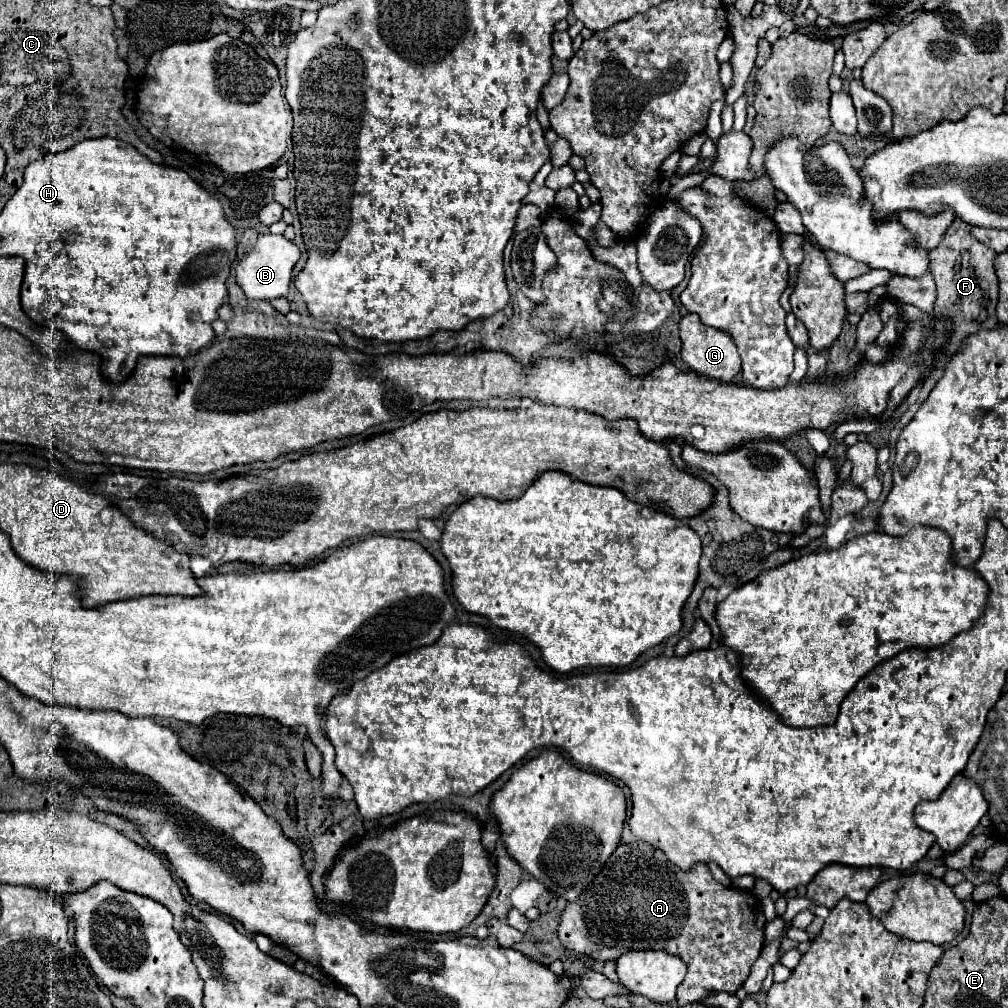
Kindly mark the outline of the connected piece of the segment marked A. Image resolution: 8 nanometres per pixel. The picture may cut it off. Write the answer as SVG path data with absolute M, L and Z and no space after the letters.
M622 842L584 896L566 906L562 924L558 926L558 936L566 948L602 962L616 960L630 950L666 950L668 954L678 954L686 962L688 972L678 988L676 1000L680 1006L686 1006L700 1002L708 990L724 990L728 994L738 990L762 952L764 926L766 918L762 902L752 892L720 886L706 864L696 864L692 872L680 872L680 868L676 868L664 854L648 848L648 844Z

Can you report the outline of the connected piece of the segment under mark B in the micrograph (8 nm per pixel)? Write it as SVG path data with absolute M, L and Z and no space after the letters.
M260 234L254 250L236 264L236 282L250 300L284 298L288 296L290 282L294 280L294 266L300 256L302 252L292 240L274 234Z

